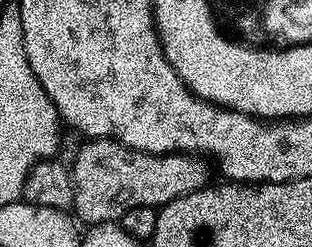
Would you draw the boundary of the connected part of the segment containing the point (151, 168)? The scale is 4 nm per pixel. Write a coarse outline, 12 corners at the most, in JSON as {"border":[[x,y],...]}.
{"border":[[105,137],[70,161],[85,226],[205,188],[209,162]]}

